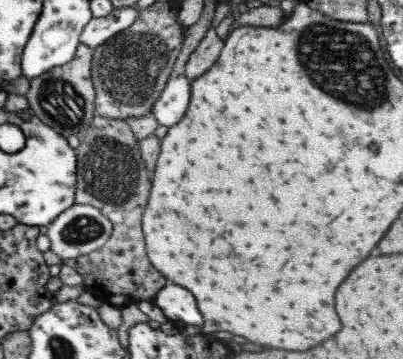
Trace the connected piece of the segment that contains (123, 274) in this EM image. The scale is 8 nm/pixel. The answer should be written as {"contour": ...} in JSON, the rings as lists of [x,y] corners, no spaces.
{"contour":[[[96,115],[81,141],[75,153],[78,160],[76,204],[96,207],[113,225],[111,236],[102,247],[77,259],[77,271],[85,279],[84,289],[95,295],[102,304],[117,307],[138,304],[141,300],[152,301],[154,294],[166,285],[166,279],[160,277],[160,273],[148,261],[140,227],[140,217],[148,203],[152,183],[141,159],[139,140],[127,120]]]}

